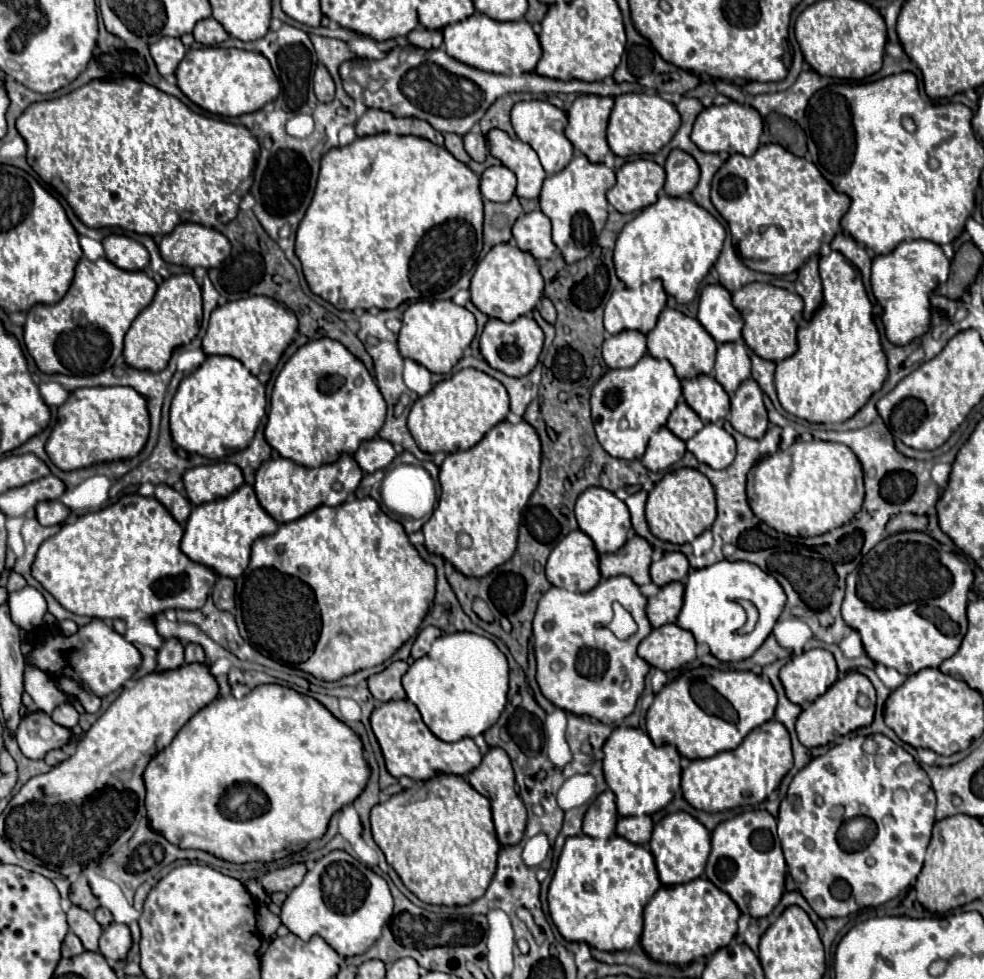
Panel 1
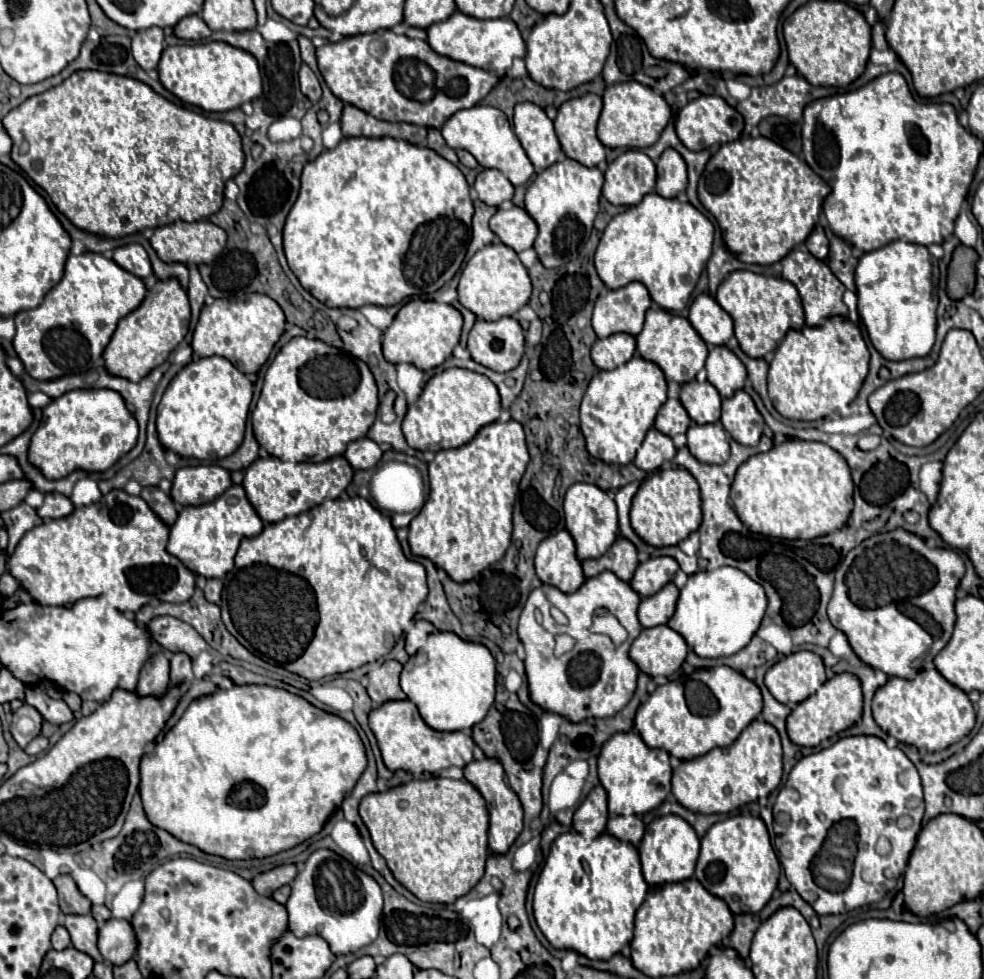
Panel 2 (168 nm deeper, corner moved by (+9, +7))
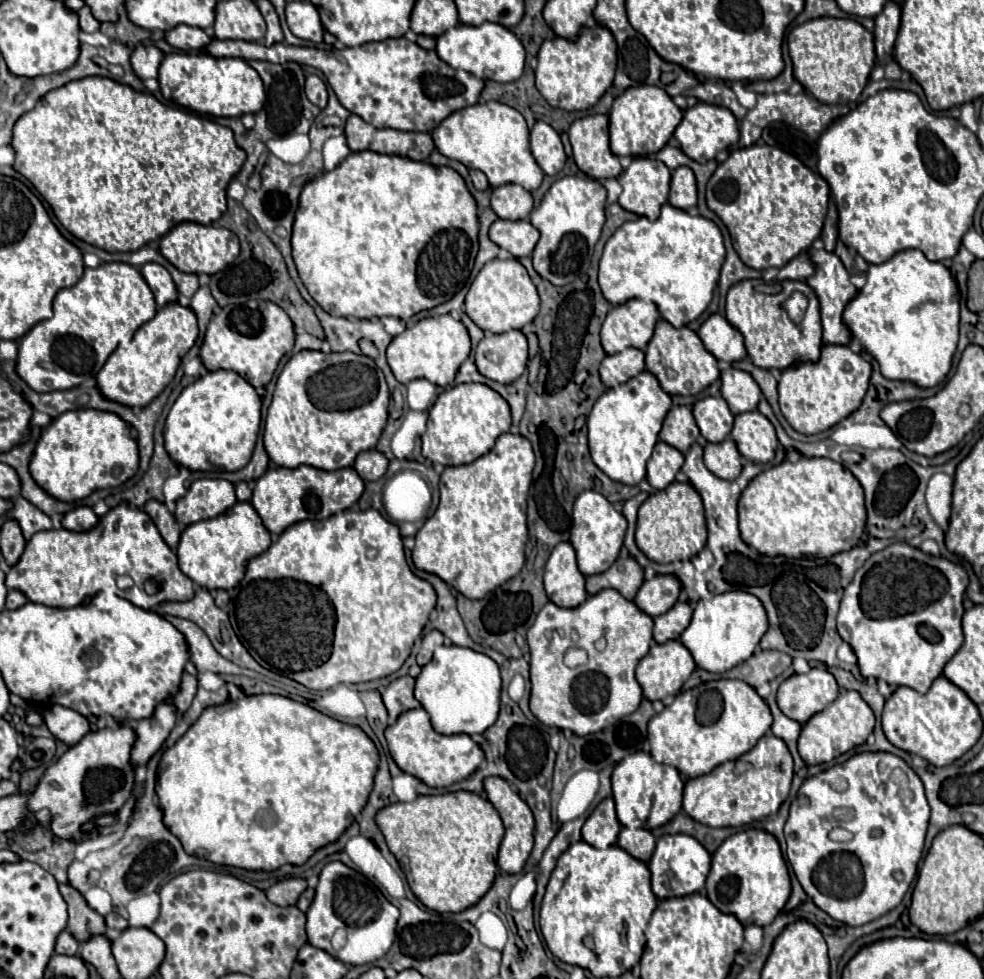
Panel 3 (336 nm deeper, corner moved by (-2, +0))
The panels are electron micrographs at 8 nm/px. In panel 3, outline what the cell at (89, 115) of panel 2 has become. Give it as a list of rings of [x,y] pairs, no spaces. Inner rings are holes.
[[[89,76],[89,78],[73,80],[73,82],[69,82],[69,84],[61,86],[61,88],[55,88],[55,90],[47,92],[39,100],[39,104],[35,104],[35,108],[31,112],[23,114],[15,122],[11,148],[15,150],[13,168],[19,174],[23,174],[35,186],[35,190],[49,202],[49,206],[53,208],[53,214],[63,224],[63,228],[67,228],[75,238],[85,240],[85,242],[89,242],[89,244],[93,244],[93,246],[97,246],[97,248],[101,248],[105,252],[139,250],[147,242],[159,240],[161,236],[165,236],[179,222],[197,222],[197,224],[215,222],[227,210],[225,188],[227,188],[229,180],[241,170],[241,166],[245,162],[245,152],[235,144],[233,132],[227,126],[221,126],[221,124],[215,124],[211,120],[199,118],[197,114],[191,114],[191,112],[185,112],[185,110],[169,108],[169,106],[161,104],[149,92],[135,92],[125,84],[119,84],[119,82],[111,80],[111,78],[101,78],[101,76]]]

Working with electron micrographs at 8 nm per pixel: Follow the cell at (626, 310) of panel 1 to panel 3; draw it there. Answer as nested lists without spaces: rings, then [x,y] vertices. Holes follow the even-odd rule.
[[[639,298],[611,308],[601,328],[601,344],[605,354],[617,354],[625,348],[645,350],[657,320],[657,306]]]

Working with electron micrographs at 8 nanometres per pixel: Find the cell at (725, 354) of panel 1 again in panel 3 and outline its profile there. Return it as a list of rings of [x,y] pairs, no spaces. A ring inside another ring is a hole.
[[[727,368],[721,372],[721,380],[723,380],[721,396],[725,398],[735,416],[757,408],[761,392],[755,380],[747,376],[747,372],[739,372],[737,368]]]

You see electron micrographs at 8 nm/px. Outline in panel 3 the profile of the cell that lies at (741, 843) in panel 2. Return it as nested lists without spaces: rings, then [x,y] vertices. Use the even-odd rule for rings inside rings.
[[[741,830],[733,836],[729,836],[713,854],[713,866],[707,878],[707,898],[723,912],[723,914],[733,914],[743,926],[767,926],[775,920],[775,916],[783,910],[785,902],[789,900],[791,894],[791,880],[789,880],[789,870],[783,860],[779,842],[775,836],[763,830]]]

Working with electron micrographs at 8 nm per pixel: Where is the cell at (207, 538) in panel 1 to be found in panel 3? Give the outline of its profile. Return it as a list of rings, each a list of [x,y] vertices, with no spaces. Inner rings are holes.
[[[237,502],[233,508],[223,512],[217,518],[201,520],[181,534],[181,542],[177,546],[179,568],[187,574],[195,584],[207,590],[231,590],[243,580],[247,562],[259,554],[263,554],[271,544],[271,536],[263,526],[259,514],[249,502]]]

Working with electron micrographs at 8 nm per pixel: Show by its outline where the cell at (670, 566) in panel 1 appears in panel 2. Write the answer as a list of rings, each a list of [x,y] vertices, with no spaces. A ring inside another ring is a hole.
[[[654,557],[638,565],[630,585],[640,597],[648,597],[660,591],[668,581],[672,581],[678,571],[678,561],[674,557]]]

